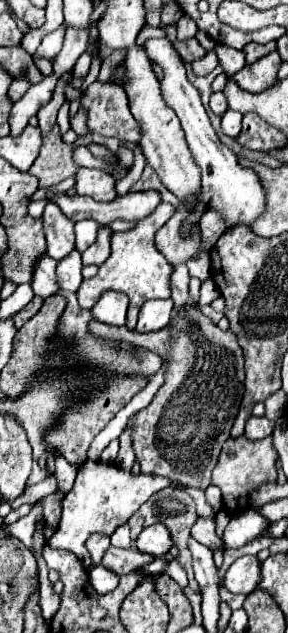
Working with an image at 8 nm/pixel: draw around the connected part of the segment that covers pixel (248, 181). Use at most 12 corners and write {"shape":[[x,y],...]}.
{"shape":[[168,37],[144,43],[162,69],[202,171],[202,203],[230,227],[266,211],[266,189],[210,125]]}

